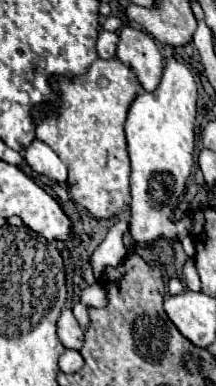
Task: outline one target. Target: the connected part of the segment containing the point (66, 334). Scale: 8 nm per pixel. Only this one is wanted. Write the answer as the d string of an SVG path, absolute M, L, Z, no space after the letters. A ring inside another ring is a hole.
M68 307L62 309L62 315L58 319L58 337L60 337L60 341L62 341L62 345L66 349L72 349L72 351L82 349L84 331L80 329L78 321L74 319L74 315L72 315L72 311Z

